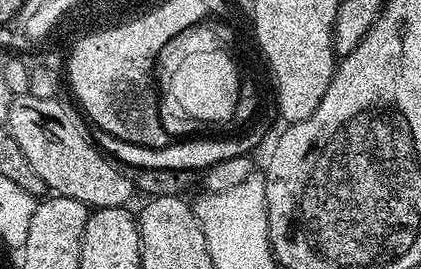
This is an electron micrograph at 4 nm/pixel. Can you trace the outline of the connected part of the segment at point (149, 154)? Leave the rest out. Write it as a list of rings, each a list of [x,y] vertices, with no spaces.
[[[271,98],[268,99],[268,104],[266,101],[265,107],[262,107],[258,111],[256,120],[247,128],[249,130],[239,138],[223,138],[221,140],[203,138],[201,140],[189,140],[183,143],[177,140],[165,148],[151,149],[143,148],[140,145],[129,144],[128,141],[119,140],[115,136],[110,136],[104,129],[99,127],[94,127],[91,135],[92,141],[95,142],[108,157],[111,157],[114,161],[122,165],[127,164],[131,166],[130,168],[132,169],[165,168],[166,170],[193,170],[201,172],[213,164],[217,164],[220,160],[227,160],[232,156],[251,154],[255,151],[255,148],[262,144],[263,140],[272,130],[275,122],[278,123],[279,119],[278,102]]]

